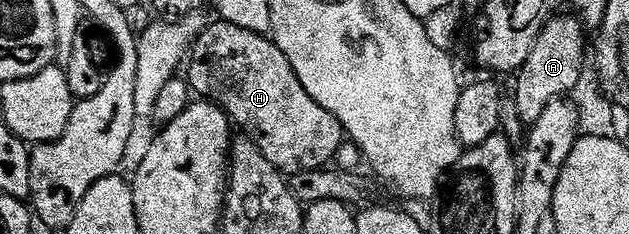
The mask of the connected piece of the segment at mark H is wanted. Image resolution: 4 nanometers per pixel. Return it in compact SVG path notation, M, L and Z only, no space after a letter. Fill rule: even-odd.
M214 21L192 44L187 58L187 81L190 91L202 99L221 107L229 115L232 125L238 131L252 138L253 143L275 164L275 168L286 176L299 172L311 172L328 167L336 159L341 146L346 145L345 129L327 112L327 108L319 108L311 96L307 96L307 88L299 84L299 76L295 76L295 68L283 56L283 52L273 43L272 37L256 34L247 28L235 28L230 22Z

